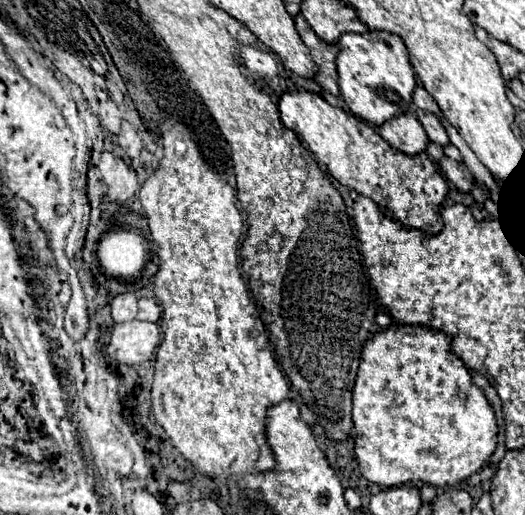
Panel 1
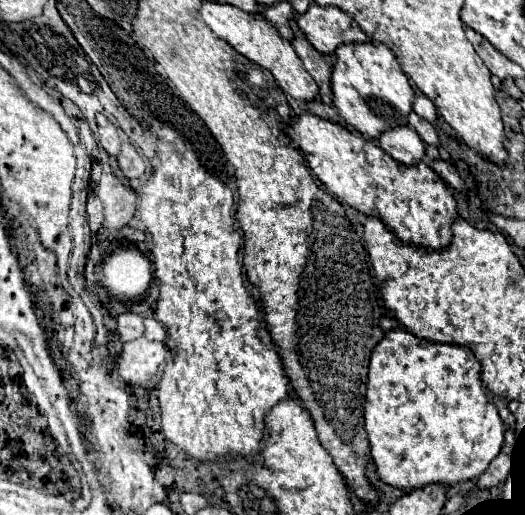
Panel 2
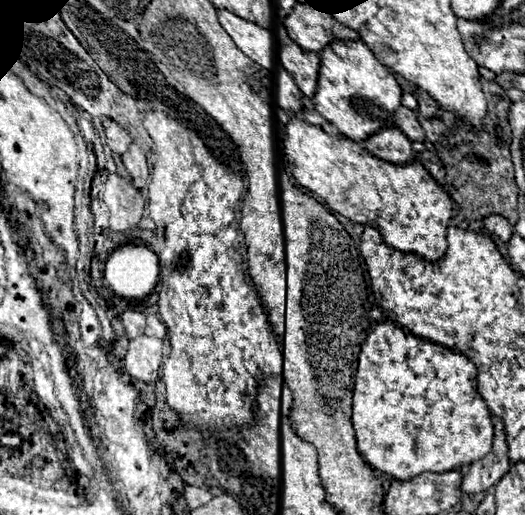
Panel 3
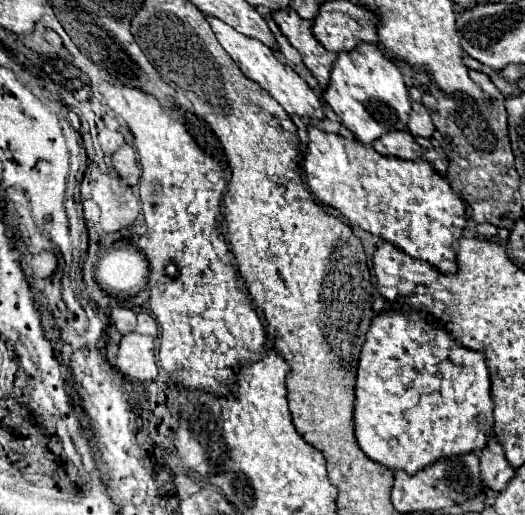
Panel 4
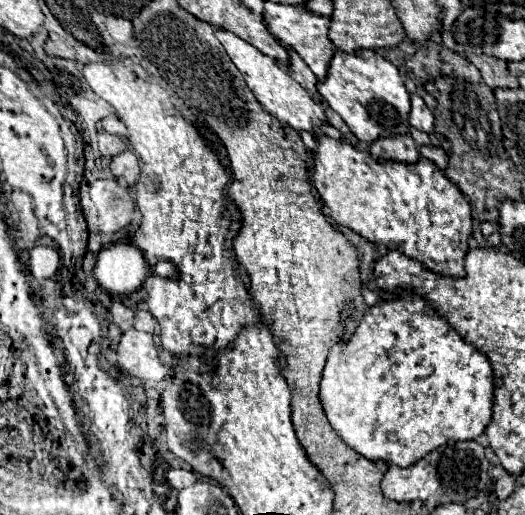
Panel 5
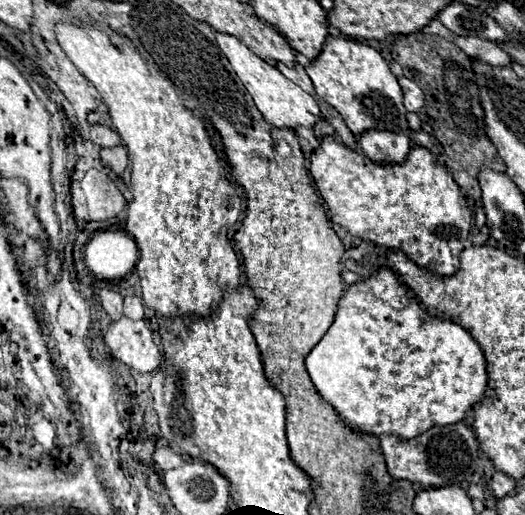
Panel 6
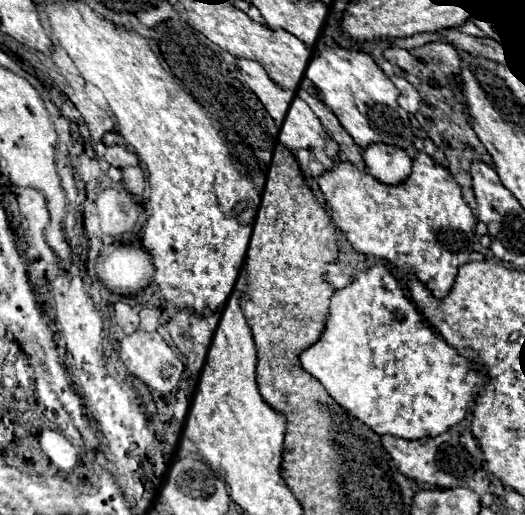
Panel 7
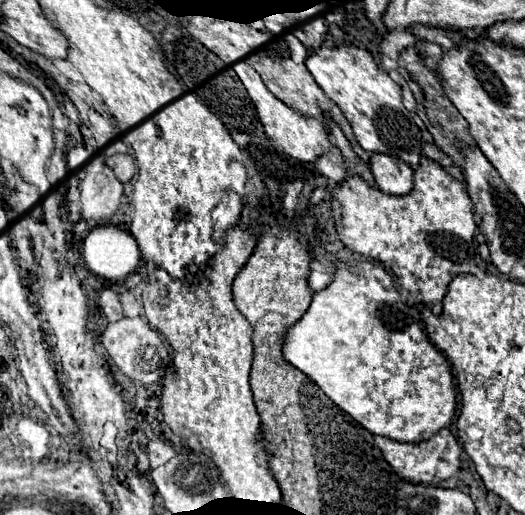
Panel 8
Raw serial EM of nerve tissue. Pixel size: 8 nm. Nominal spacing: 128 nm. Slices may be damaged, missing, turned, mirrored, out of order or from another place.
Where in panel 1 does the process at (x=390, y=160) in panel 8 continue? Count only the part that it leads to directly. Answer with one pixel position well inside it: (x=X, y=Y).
(x=404, y=133)

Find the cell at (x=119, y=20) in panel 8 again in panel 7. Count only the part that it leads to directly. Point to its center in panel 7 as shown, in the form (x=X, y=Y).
(x=205, y=217)

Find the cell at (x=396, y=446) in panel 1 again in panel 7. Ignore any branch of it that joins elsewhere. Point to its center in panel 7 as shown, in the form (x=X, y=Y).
(x=378, y=358)

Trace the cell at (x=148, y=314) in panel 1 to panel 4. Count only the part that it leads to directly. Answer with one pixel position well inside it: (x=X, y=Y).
(x=147, y=325)

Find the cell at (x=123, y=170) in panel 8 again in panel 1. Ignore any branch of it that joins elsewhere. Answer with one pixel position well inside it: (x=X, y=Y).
(x=131, y=141)

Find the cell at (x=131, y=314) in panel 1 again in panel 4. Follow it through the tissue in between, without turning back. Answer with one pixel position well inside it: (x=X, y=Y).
(x=125, y=319)

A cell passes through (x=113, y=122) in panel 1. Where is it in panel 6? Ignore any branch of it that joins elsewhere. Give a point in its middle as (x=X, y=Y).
(x=103, y=137)

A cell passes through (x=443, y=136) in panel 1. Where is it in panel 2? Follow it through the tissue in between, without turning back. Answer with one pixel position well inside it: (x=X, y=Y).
(x=429, y=134)

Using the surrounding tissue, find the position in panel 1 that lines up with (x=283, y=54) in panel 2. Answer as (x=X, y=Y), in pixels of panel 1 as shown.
(x=286, y=39)

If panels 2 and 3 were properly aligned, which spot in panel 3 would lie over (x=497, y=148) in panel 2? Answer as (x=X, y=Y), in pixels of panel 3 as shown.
(x=492, y=148)

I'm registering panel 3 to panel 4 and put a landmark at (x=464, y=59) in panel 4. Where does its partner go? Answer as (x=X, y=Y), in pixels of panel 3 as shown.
(x=459, y=59)

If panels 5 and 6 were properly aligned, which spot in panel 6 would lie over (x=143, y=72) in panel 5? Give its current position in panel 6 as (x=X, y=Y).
(x=135, y=60)

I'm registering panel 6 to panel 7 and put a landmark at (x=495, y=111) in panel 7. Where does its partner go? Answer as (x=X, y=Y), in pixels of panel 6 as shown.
(x=494, y=103)

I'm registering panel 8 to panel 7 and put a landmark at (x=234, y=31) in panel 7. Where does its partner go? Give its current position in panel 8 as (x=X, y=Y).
(x=235, y=37)

